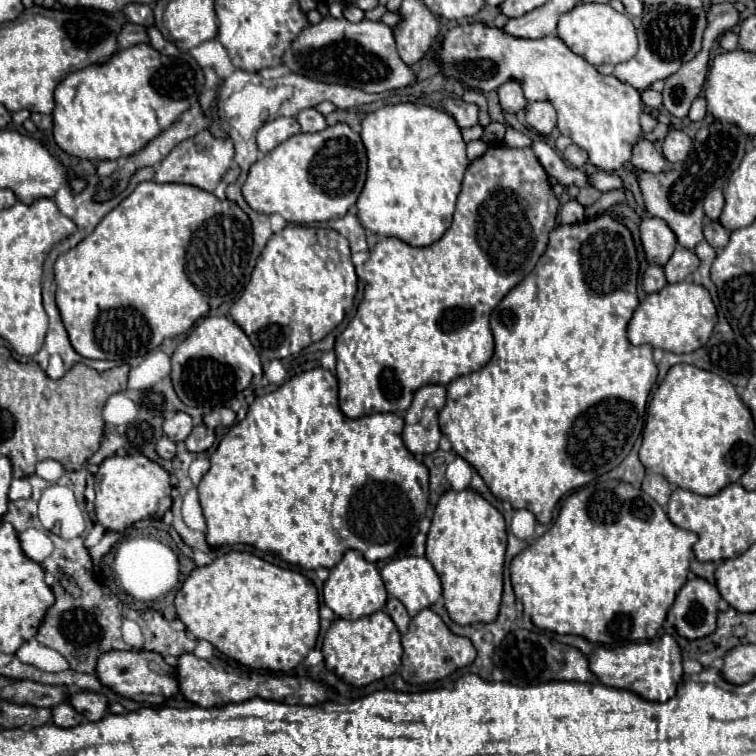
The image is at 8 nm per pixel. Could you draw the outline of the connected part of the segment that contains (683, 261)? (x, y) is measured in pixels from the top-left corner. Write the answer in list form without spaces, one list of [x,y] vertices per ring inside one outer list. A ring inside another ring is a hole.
[[[677,247],[673,257],[663,267],[665,275],[667,275],[667,281],[669,283],[679,283],[679,281],[689,279],[693,275],[693,271],[699,267],[699,263],[701,263],[699,257],[691,249]]]

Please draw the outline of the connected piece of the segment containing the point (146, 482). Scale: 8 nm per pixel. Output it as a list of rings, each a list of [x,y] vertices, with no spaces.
[[[135,453],[135,455],[113,455],[109,459],[105,459],[99,465],[99,471],[95,473],[95,515],[97,521],[109,529],[109,531],[123,531],[129,525],[133,525],[135,521],[147,521],[147,519],[161,519],[165,515],[165,511],[171,507],[171,479],[169,473],[155,461],[147,459],[143,453]]]

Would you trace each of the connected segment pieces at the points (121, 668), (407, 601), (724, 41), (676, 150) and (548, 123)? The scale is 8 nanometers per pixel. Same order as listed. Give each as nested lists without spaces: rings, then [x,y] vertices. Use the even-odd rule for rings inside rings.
[[[111,651],[111,653],[103,653],[103,657],[99,657],[99,661],[97,661],[97,677],[103,685],[111,687],[115,693],[119,693],[127,699],[139,701],[139,703],[161,705],[179,693],[177,669],[167,665],[165,659],[153,651]]]
[[[427,557],[391,559],[381,569],[381,577],[389,595],[397,597],[411,617],[441,597],[439,575]]]
[[[727,31],[721,35],[719,45],[726,51],[733,51],[739,47],[739,39],[735,31]]]
[[[669,131],[665,141],[663,141],[663,155],[667,157],[667,161],[677,163],[677,161],[685,161],[687,155],[691,151],[691,139],[685,131]]]
[[[549,101],[529,103],[525,111],[527,111],[527,123],[529,123],[537,133],[541,133],[543,137],[549,135],[549,133],[555,129],[557,113],[555,113],[555,109],[553,109],[553,105],[551,105]]]

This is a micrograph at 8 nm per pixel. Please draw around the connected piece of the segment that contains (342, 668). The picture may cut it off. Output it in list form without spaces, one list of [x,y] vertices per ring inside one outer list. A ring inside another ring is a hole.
[[[375,611],[357,621],[335,619],[327,631],[327,641],[323,641],[321,651],[325,655],[327,669],[335,671],[343,681],[355,687],[363,687],[389,677],[401,665],[403,655],[399,631],[385,611]]]

